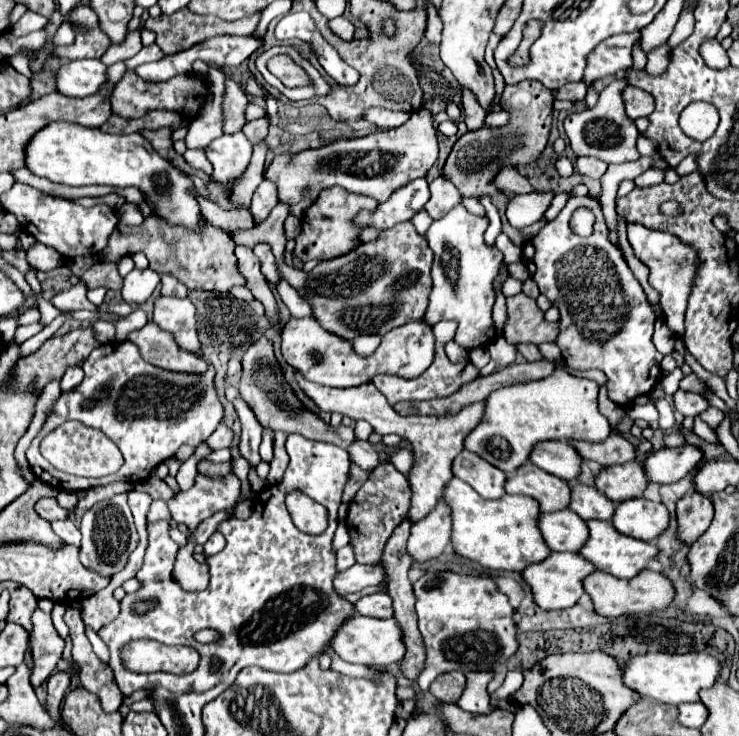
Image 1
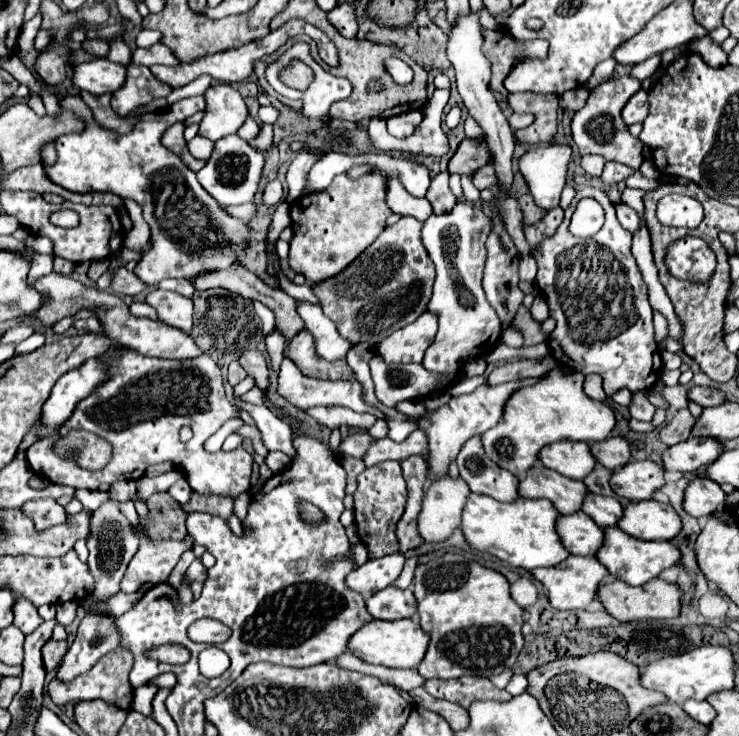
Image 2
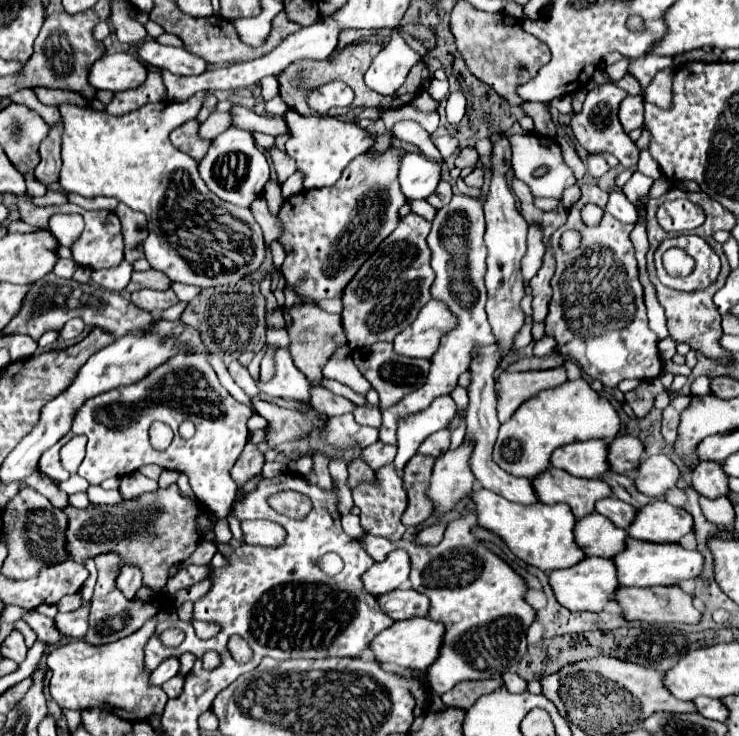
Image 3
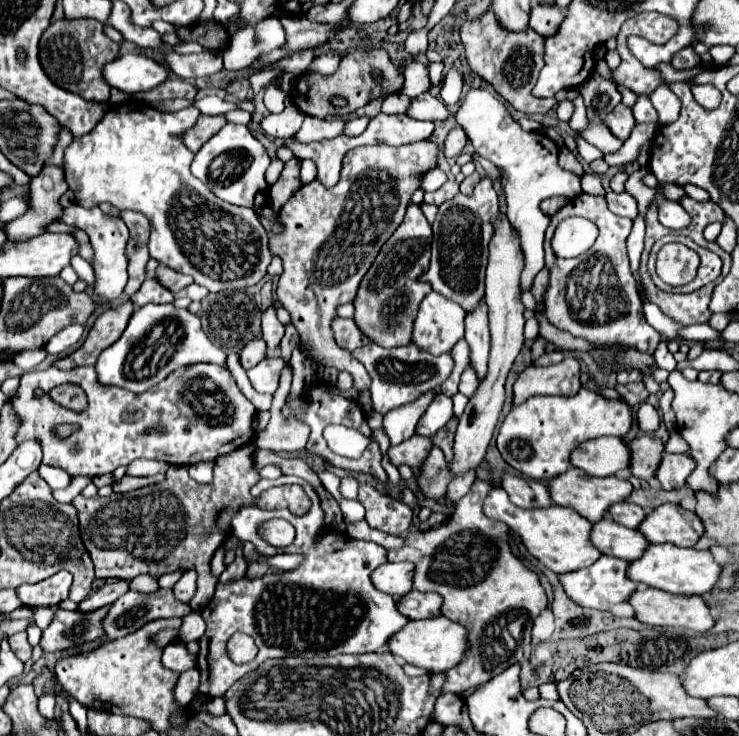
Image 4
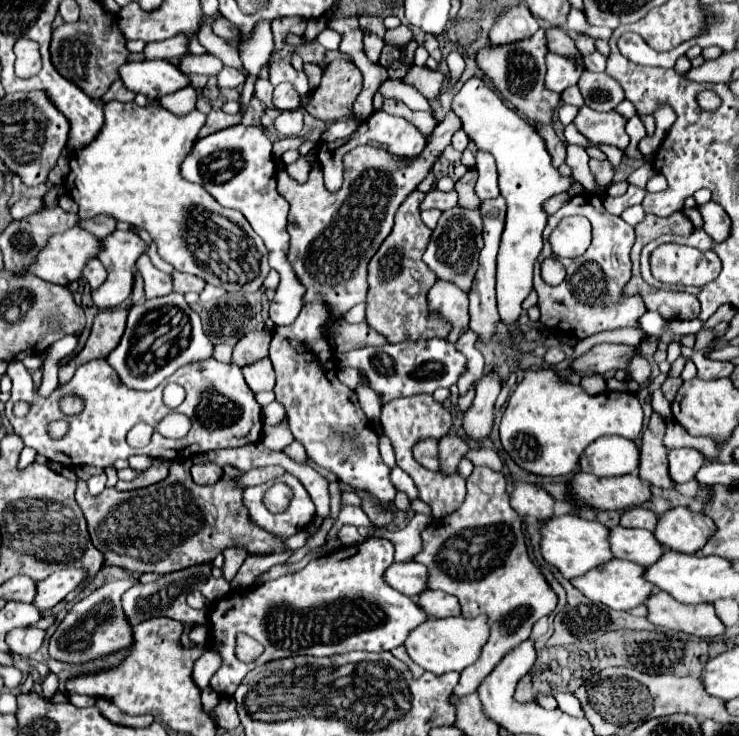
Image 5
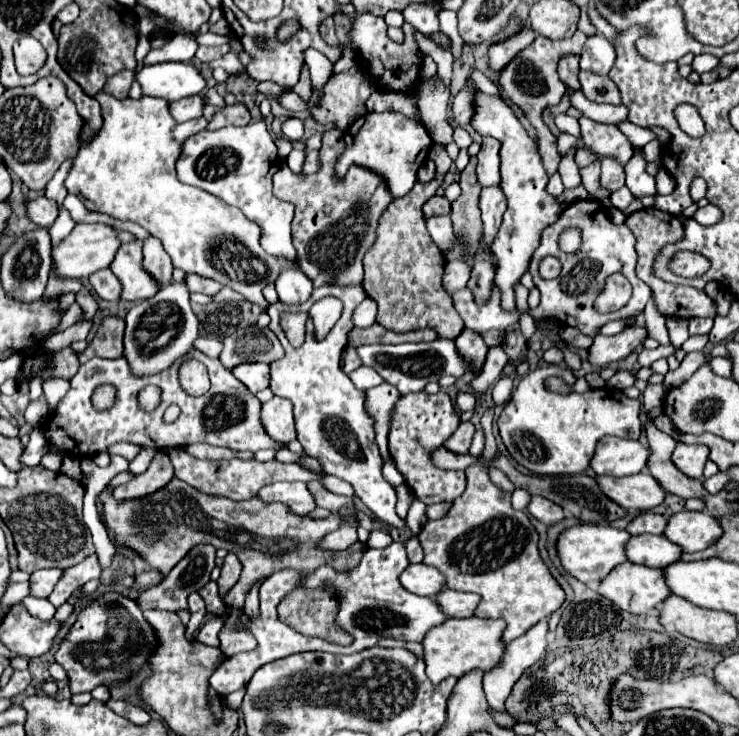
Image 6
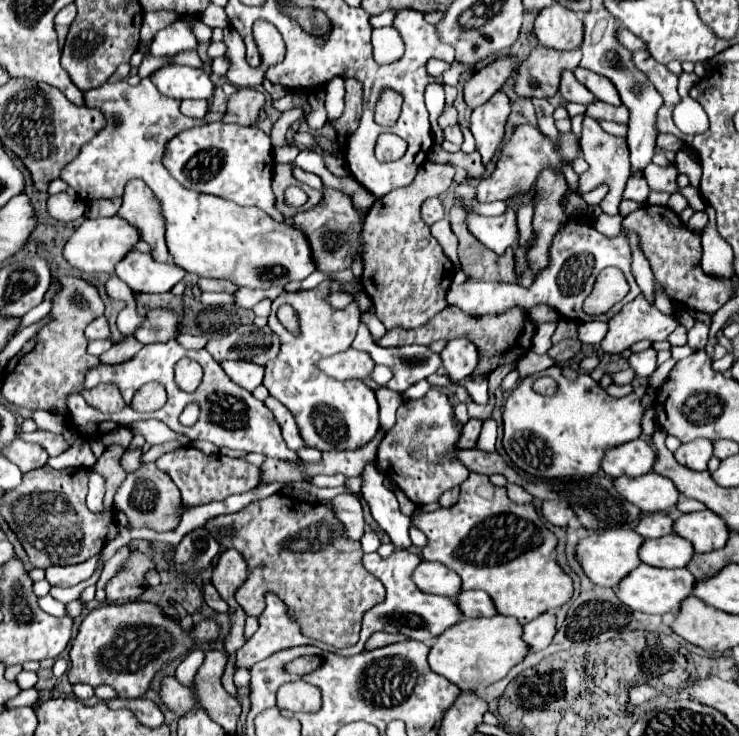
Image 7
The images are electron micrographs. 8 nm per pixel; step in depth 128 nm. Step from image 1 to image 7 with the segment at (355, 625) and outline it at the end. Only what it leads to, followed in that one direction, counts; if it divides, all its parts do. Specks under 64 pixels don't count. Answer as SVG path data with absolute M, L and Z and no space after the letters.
M508 616L492 618L464 618L452 628L444 630L428 654L428 664L432 672L448 678L460 690L476 690L480 682L498 682L502 680L512 666L522 662L528 654L528 646L520 638L522 626L518 620Z

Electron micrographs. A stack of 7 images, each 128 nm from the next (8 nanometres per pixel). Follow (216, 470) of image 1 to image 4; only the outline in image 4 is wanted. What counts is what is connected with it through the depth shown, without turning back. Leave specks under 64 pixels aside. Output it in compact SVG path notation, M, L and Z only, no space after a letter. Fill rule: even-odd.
M190 364L176 368L168 378L164 378L160 384L154 388L146 390L144 394L132 394L122 388L108 388L102 386L96 380L96 372L92 366L76 368L76 370L38 370L38 372L28 372L20 376L20 383L16 396L12 398L14 406L18 408L18 414L22 414L22 426L18 430L16 440L18 444L30 439L37 439L42 442L44 450L44 464L46 466L56 466L68 472L72 478L74 476L102 476L114 472L118 466L128 466L132 460L138 458L150 458L150 460L160 460L166 464L174 466L190 466L198 462L216 462L220 456L234 452L236 448L252 442L252 420L256 416L256 408L252 402L236 388L232 376L228 370L216 366L216 364ZM72 383L77 384L86 392L88 396L88 408L82 412L70 410L60 406L50 398L50 391L57 385ZM40 390L40 396L36 394ZM60 424L76 424L78 430L72 432L68 438L58 438L54 428ZM150 426L162 426L164 434L160 432L146 432ZM188 428L188 432L184 432ZM78 444L80 452L72 454L72 446Z

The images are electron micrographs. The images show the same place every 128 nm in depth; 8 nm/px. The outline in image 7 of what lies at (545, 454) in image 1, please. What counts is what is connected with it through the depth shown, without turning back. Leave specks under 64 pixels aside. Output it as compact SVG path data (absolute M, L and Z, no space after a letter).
M632 440L614 448L608 448L602 458L602 472L618 476L642 476L648 474L654 466L656 452L644 440Z

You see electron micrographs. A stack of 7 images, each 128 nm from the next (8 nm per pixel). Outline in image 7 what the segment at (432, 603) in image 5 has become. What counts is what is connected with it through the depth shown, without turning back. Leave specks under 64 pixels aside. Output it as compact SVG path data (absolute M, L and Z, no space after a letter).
M482 590L458 592L456 604L466 618L480 618L480 616L494 616L496 614L496 610L492 608L490 596Z

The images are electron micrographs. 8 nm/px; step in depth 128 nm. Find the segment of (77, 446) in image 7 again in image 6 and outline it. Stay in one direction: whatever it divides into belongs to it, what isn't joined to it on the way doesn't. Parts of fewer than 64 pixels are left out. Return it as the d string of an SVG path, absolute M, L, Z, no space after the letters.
M46 453L42 457L40 464L46 469L54 472L59 472L62 466L62 461L63 459L54 453Z

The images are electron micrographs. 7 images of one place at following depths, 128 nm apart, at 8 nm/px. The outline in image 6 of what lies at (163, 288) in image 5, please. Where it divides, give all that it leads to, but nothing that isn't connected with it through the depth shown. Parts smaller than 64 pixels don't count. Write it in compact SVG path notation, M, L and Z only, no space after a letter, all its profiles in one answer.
M156 238L144 240L142 266L156 280L156 284L166 286L166 284L172 282L172 262L166 256L160 240L156 240Z

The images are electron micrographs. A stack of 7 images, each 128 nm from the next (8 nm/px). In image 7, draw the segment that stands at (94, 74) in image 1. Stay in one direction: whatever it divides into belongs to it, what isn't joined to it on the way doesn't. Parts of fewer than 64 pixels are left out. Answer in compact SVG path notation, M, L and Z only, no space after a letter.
M164 66L156 70L152 76L154 86L160 94L186 100L186 98L210 98L212 96L212 80L210 76L192 66Z

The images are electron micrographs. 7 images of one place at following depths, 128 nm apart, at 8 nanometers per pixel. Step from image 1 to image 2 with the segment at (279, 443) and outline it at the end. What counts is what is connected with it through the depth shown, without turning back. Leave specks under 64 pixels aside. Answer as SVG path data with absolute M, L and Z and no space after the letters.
M270 452L266 456L266 464L272 470L272 474L280 474L280 472L284 472L284 468L288 468L290 456L284 452Z

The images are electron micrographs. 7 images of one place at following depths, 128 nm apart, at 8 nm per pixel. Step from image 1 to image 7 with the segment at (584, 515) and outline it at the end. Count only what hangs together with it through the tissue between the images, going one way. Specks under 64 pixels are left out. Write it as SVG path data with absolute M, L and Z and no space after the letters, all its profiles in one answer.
M654 512L654 514L644 514L640 518L640 522L636 524L636 532L642 536L642 538L658 538L658 536L664 536L664 534L670 534L672 532L672 518L664 512Z

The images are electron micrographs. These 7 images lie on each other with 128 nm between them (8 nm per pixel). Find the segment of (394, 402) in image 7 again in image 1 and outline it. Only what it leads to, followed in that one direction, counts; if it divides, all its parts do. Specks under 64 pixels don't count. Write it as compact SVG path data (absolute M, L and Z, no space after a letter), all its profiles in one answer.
M328 188L320 194L320 200L304 214L302 218L302 234L296 238L296 248L294 254L302 260L330 260L336 256L342 256L346 250L352 250L356 246L360 228L356 228L356 224L352 224L352 216L356 216L356 212L360 212L362 208L376 208L376 200L366 198L366 196L356 196L356 194L348 194L342 188Z

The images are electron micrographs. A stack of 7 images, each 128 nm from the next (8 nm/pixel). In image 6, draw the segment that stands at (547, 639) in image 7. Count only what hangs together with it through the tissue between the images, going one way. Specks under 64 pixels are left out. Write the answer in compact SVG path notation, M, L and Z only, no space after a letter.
M546 620L538 622L528 630L528 634L512 640L502 656L502 662L484 674L484 694L490 710L506 712L504 702L510 694L514 682L524 674L524 670L536 664L546 650Z

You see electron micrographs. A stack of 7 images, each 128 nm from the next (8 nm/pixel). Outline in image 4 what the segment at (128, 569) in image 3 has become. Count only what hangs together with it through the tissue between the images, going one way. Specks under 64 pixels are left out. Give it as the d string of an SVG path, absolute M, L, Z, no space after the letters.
M120 580L120 582L106 584L106 586L102 586L100 590L92 592L92 594L78 606L78 610L80 610L80 612L94 612L94 610L98 610L98 608L102 608L102 606L108 606L112 600L116 600L116 598L120 598L124 592L128 592L128 588L130 588L130 580Z

